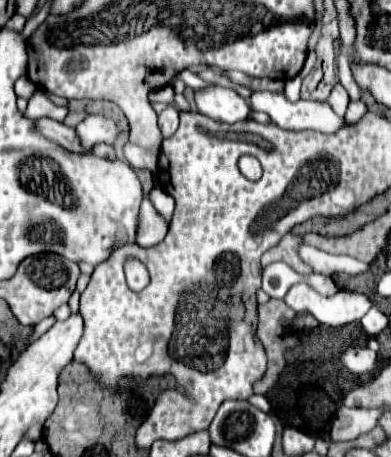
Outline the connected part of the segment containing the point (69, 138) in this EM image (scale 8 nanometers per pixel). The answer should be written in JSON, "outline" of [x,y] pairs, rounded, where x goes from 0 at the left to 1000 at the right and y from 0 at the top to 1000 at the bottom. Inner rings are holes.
{"outline":[[[97,258],[87,263],[87,280],[113,298],[113,302],[128,302],[133,311],[164,319],[169,328],[189,328],[189,333],[210,333],[215,324],[205,319],[194,293],[189,293],[189,280],[159,271],[159,267],[143,267],[133,258]]]}

